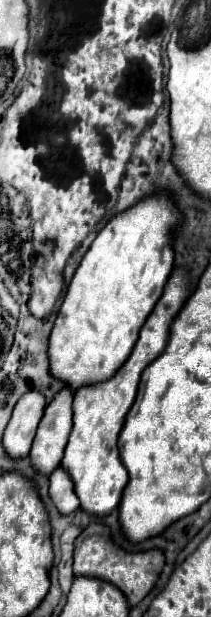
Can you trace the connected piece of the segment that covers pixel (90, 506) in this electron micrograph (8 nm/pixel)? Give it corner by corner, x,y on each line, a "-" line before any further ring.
176,269
176,273
172,273
172,277
166,283
164,295
160,297
154,311
146,319
140,331
140,339
136,341
124,365
114,373
114,377
102,381
100,385
92,383
90,387
88,385
80,387
74,393
74,427
62,463
76,485
76,495
80,499
82,509
88,513
106,515
114,507
118,507
122,499
122,491
128,483
128,471
120,461
118,433
124,425
126,413
134,403
142,371
164,351
170,335
170,325
178,315
178,311
182,309
182,305
186,303
188,295
190,295
190,277
184,269

